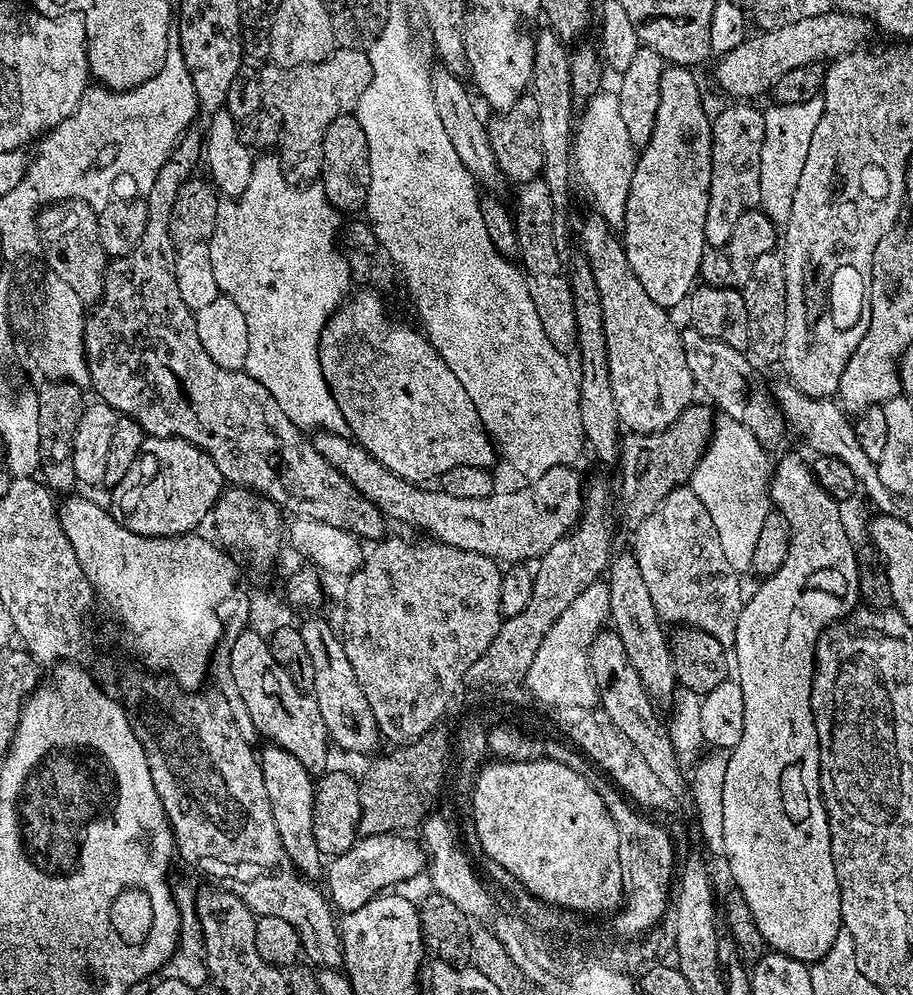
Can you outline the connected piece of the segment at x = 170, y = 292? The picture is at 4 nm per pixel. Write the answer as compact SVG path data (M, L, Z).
M193 126L181 136L180 141L172 149L172 153L168 155L168 160L162 166L162 170L158 170L158 174L154 178L154 186L150 186L150 190L146 194L148 201L146 231L142 233L142 239L138 242L138 246L134 246L134 250L130 250L130 254L115 257L108 267L104 269L104 292L84 321L84 353L88 359L90 388L93 388L100 395L97 397L103 403L111 406L120 416L128 416L134 422L138 422L138 426L142 426L142 430L148 436L174 436L177 440L190 442L195 448L205 452L214 462L214 466L218 466L218 470L224 475L225 481L229 485L251 488L253 492L259 492L260 495L265 496L268 500L280 505L285 513L293 512L291 514L293 517L326 522L330 526L348 529L361 541L372 540L371 542L379 542L385 539L386 536L386 532L384 532L384 524L386 524L384 513L376 508L374 502L368 501L343 474L315 449L313 441L305 435L297 424L290 422L290 418L286 418L286 413L282 410L282 406L278 406L278 402L274 402L270 390L266 390L266 386L262 386L262 382L258 382L248 372L243 370L235 372L234 370L226 370L222 366L218 366L218 362L214 362L214 358L210 358L210 354L206 354L206 349L202 346L202 342L198 342L198 330L196 329L196 317L193 309L188 308L186 302L182 302L182 294L178 294L178 282L176 281L176 254L178 248L173 241L172 231L170 230L170 214L174 214L174 198L178 198L178 190L195 173L192 171L196 168L196 159L198 161L201 159L204 150L205 133L201 129L199 132L198 128Z

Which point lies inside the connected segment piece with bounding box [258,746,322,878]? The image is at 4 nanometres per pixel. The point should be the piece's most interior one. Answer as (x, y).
(290, 787)

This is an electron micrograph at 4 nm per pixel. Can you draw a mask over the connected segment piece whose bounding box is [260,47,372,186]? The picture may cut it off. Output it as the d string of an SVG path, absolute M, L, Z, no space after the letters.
M340 48L317 64L266 69L260 76L264 87L264 102L274 110L280 126L278 155L286 182L293 186L312 186L322 170L322 138L330 122L339 116L355 113L358 98L370 86L372 67L367 51Z

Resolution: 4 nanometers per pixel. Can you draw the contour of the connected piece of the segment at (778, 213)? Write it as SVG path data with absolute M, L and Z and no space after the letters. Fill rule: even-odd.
M773 103L771 107L764 112L764 121L766 132L776 132L776 136L768 140L768 156L762 156L759 204L768 204L768 208L772 208L770 219L787 222L790 218L788 200L794 202L794 190L798 190L798 174L802 170L810 138L814 138L815 124L812 122L812 112L796 112L796 104ZM796 120L804 120L804 128L800 128Z

